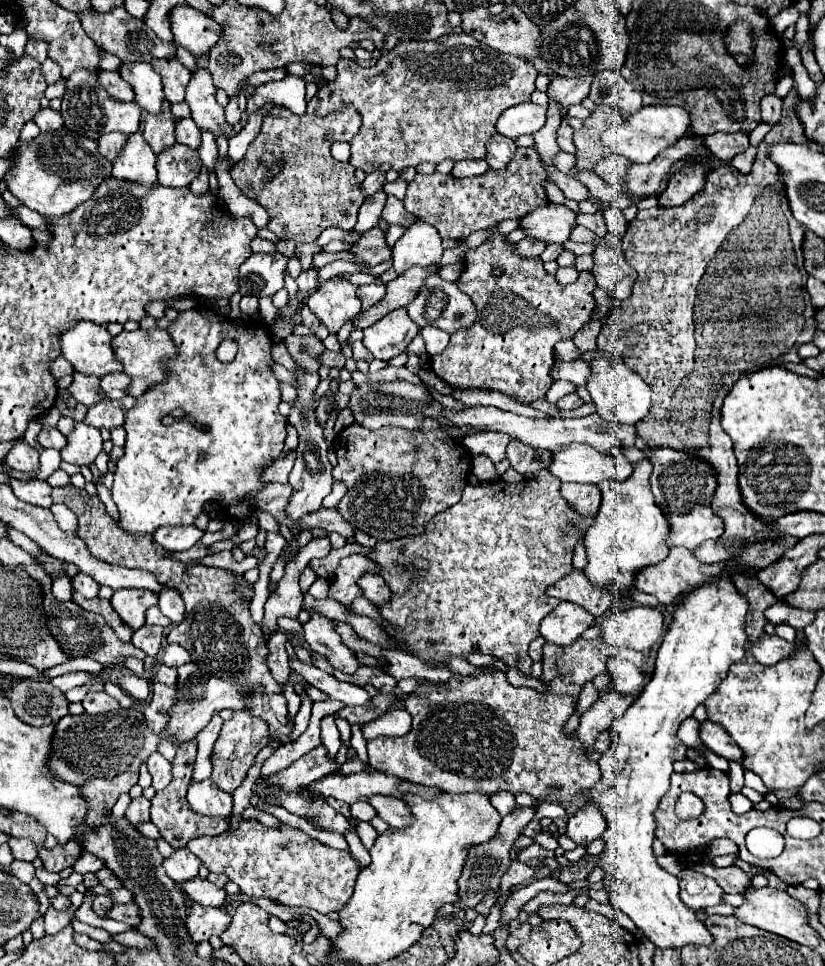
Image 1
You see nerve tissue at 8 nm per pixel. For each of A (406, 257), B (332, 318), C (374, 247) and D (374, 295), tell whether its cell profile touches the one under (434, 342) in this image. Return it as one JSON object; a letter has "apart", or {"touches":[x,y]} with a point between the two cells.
{"A":"apart","B":"apart","C":"apart","D":"apart"}

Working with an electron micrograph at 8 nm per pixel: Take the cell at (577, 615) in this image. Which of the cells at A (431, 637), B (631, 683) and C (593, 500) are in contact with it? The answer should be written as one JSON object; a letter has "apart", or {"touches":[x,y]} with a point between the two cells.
{"A":{"touches":[540,623]},"B":"apart","C":"apart"}

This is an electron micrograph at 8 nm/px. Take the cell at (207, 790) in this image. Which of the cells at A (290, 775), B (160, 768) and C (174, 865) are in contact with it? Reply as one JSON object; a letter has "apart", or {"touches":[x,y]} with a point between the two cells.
{"A":"apart","B":"apart","C":"apart"}

